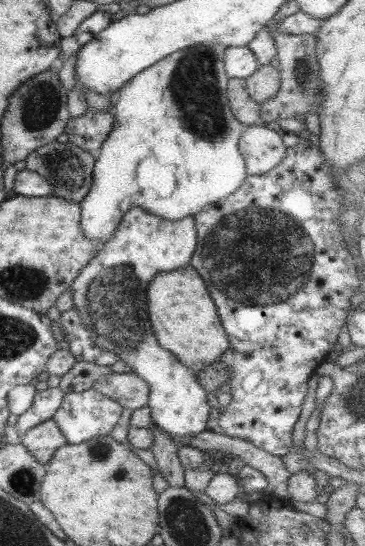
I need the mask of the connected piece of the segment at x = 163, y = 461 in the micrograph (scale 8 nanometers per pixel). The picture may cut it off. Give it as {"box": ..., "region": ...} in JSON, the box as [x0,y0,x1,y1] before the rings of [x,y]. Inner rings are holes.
{"box":[150,420,185,487],"region":[[[151,420],[150,425],[153,425],[152,427],[152,433],[154,434],[155,440],[153,443],[153,446],[151,447],[151,450],[154,453],[154,457],[156,459],[156,465],[157,469],[159,469],[160,475],[162,475],[162,479],[166,479],[168,481],[169,487],[185,487],[184,482],[184,468],[181,466],[180,460],[179,460],[179,454],[178,449],[179,445],[176,444],[176,442],[173,442],[170,439],[170,436],[167,435],[167,433],[164,433],[160,427],[156,426],[156,424],[152,423]]]}

